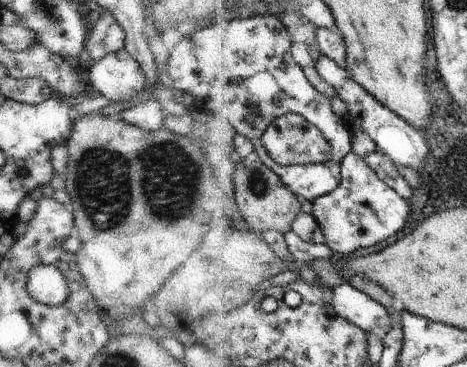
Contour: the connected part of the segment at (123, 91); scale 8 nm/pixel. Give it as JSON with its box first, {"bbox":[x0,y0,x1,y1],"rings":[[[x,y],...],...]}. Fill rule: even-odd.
{"bbox":[88,49,144,100],"rings":[[[125,49],[98,58],[90,67],[88,80],[96,93],[112,100],[132,100],[144,89],[144,72]]]}

